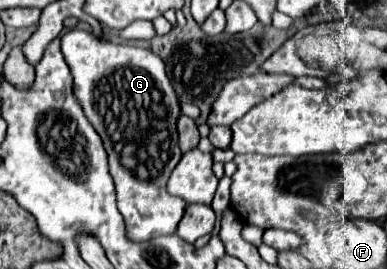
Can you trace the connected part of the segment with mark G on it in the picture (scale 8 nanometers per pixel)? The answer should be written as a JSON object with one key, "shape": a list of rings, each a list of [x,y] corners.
{"shape":[[[73,28],[61,36],[61,52],[73,76],[73,96],[81,104],[87,120],[97,130],[103,146],[109,154],[109,172],[117,188],[117,208],[127,224],[127,236],[135,242],[175,233],[179,218],[185,212],[185,202],[171,198],[165,190],[169,174],[181,160],[177,146],[177,118],[181,116],[179,98],[165,72],[163,60],[145,48],[115,44],[105,38],[93,36],[93,32]]]}

